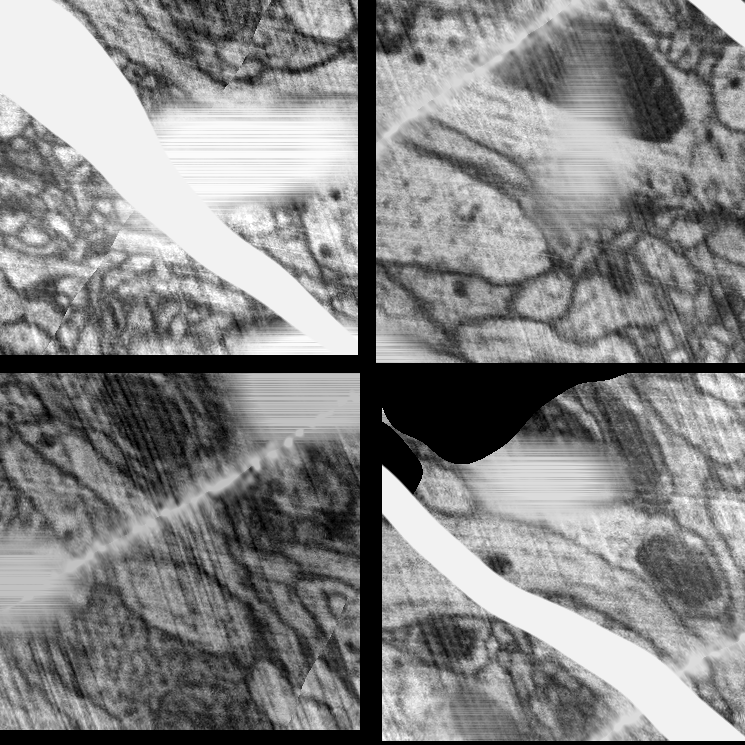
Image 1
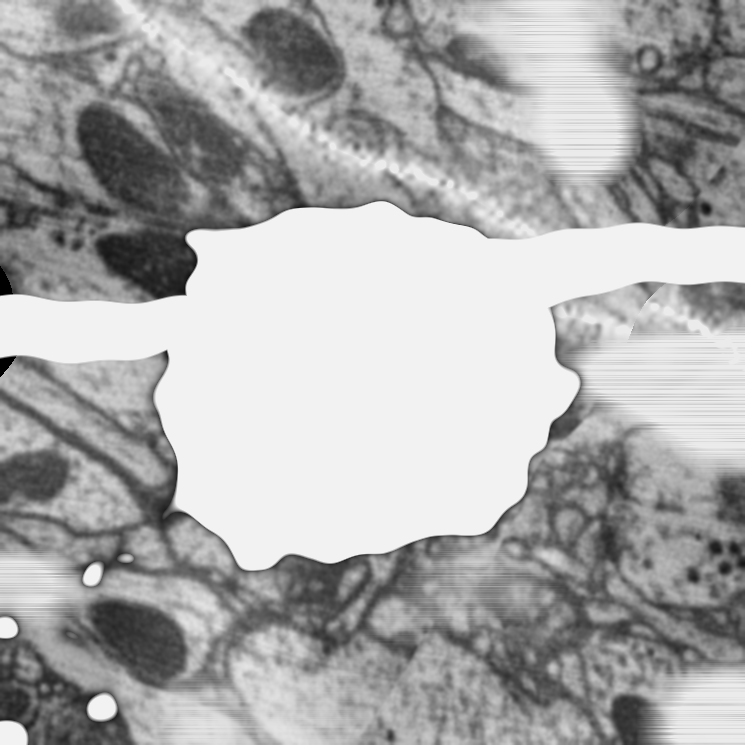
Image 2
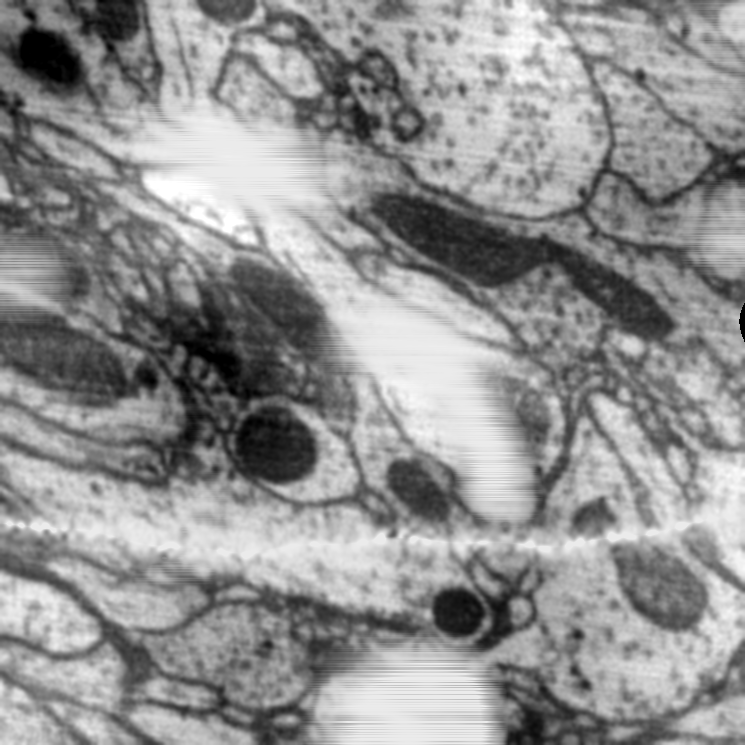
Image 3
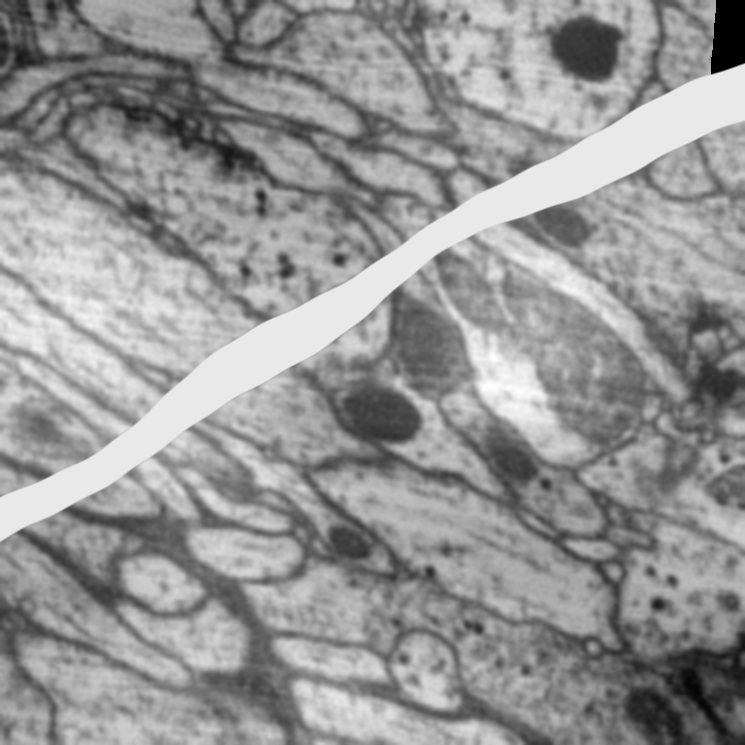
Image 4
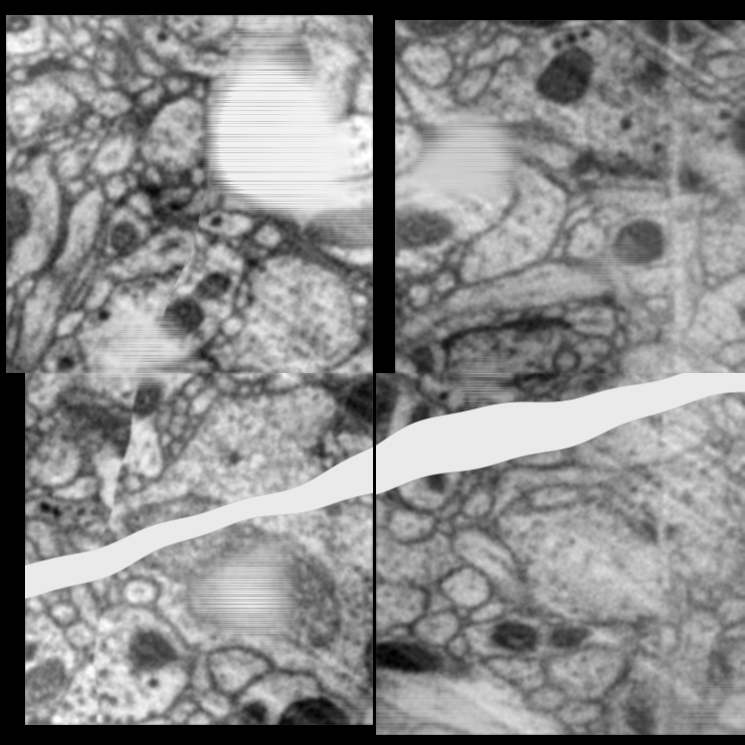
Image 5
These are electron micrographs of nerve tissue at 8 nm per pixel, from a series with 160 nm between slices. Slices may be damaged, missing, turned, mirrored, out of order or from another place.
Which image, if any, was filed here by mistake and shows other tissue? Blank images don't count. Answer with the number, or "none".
5

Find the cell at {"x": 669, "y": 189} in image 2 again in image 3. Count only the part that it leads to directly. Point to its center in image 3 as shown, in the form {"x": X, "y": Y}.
{"x": 629, "y": 344}

